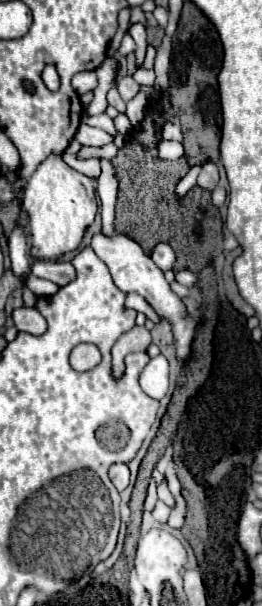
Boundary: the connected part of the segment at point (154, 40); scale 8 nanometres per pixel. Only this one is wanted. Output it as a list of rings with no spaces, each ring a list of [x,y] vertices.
[[[150,26],[150,28],[146,28],[146,34],[148,34],[148,44],[158,50],[158,46],[162,44],[162,38],[164,38],[164,28],[162,26]]]

